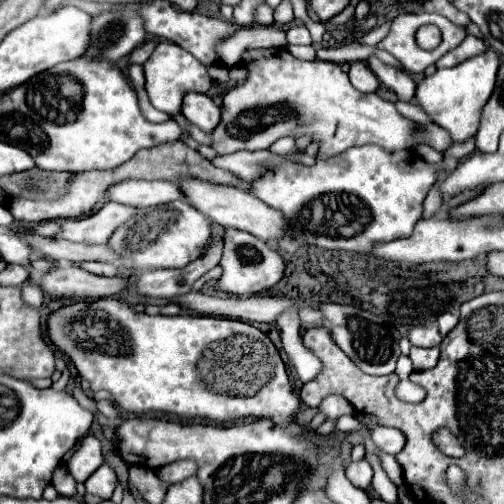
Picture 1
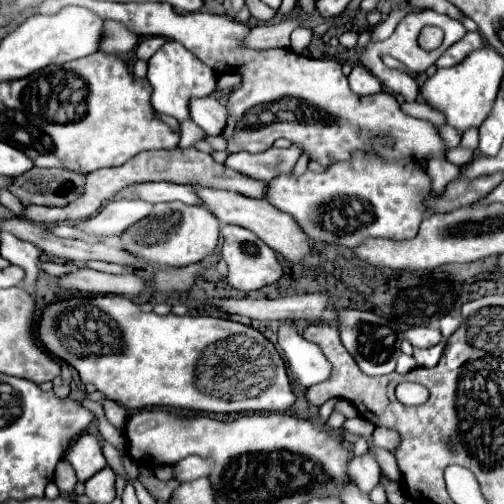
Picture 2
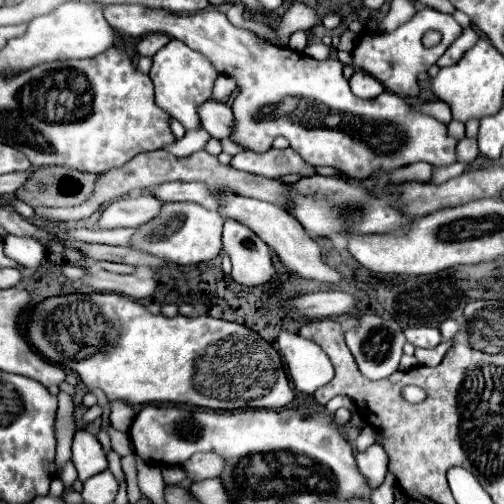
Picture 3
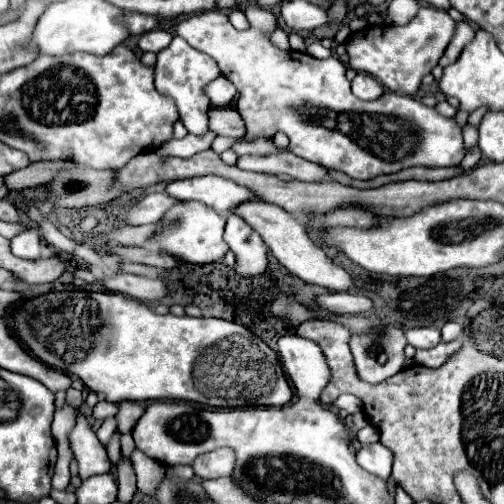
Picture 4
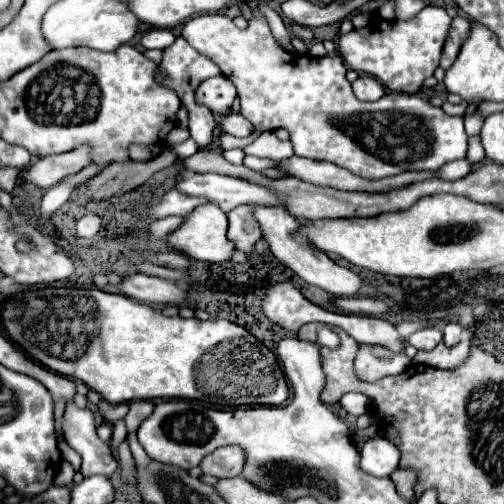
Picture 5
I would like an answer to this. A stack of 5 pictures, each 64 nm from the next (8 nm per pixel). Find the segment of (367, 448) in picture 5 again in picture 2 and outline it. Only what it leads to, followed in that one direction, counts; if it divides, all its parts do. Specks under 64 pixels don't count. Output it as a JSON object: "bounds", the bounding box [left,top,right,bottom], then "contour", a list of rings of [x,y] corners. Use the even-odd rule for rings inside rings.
{"bounds":[348,452,380,494],"contour":[[[366,452],[364,456],[350,460],[350,464],[348,464],[348,476],[350,476],[350,480],[352,480],[364,494],[368,494],[368,492],[378,484],[380,466],[378,466],[378,462],[374,460],[374,456]]]}

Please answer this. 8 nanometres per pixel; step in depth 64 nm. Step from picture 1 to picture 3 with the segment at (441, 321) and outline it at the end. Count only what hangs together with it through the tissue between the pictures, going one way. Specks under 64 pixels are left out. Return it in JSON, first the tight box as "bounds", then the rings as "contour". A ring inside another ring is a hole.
{"bounds":[440,318,458,340],"contour":[[[446,318],[442,324],[440,324],[440,332],[442,332],[442,338],[444,340],[452,340],[454,336],[456,336],[456,332],[458,332],[458,322],[456,320],[452,320],[452,318]]]}

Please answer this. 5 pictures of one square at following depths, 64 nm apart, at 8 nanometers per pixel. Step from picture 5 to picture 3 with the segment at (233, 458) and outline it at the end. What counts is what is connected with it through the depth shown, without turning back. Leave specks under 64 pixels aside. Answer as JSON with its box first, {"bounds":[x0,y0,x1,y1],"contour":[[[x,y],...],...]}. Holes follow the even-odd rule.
{"bounds":[182,454,224,480],"contour":[[[194,454],[188,462],[182,464],[188,480],[204,480],[204,478],[216,478],[220,474],[220,468],[224,468],[224,460],[214,454]]]}

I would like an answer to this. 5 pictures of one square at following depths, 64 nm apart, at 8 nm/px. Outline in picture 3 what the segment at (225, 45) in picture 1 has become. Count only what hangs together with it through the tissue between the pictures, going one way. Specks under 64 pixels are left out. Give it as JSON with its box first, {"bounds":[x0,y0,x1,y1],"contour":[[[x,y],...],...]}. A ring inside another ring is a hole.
{"bounds":[274,2,316,46],"contour":[[[294,2],[288,12],[284,14],[282,22],[274,28],[276,32],[276,44],[288,46],[288,38],[296,30],[310,30],[316,24],[316,14],[312,8],[308,8],[302,2]]]}

